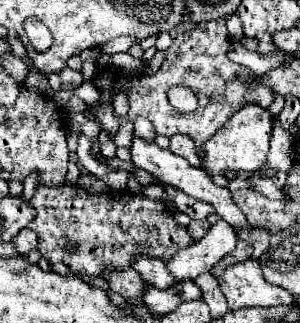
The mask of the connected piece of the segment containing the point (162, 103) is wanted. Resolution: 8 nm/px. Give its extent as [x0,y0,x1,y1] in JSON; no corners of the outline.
[93,18,275,158]

